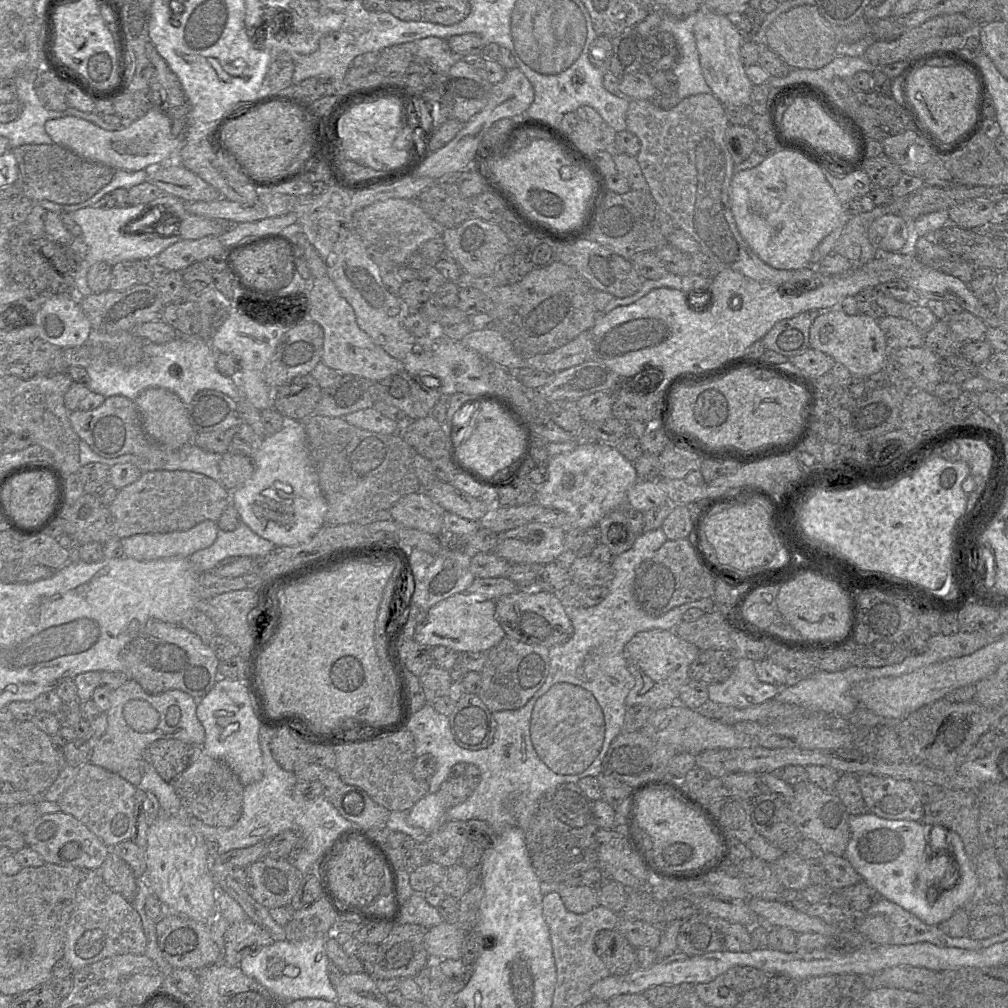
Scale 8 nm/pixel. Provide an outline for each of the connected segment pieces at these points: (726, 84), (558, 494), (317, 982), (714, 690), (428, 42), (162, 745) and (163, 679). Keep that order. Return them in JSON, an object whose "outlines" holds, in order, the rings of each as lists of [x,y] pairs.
{"outlines":[[[[705,7],[697,13],[698,20],[694,25],[694,36],[702,73],[712,94],[725,108],[750,105],[754,85],[746,75],[746,67],[740,56],[742,36],[727,16]]],[[[578,443],[572,451],[550,456],[546,463],[547,481],[536,488],[535,502],[557,510],[568,516],[568,526],[559,527],[563,531],[587,530],[598,526],[600,520],[609,512],[625,509],[628,490],[639,480],[633,462],[626,459],[616,446],[602,443]]],[[[316,936],[304,941],[274,941],[257,953],[244,956],[239,967],[284,1002],[306,998],[336,1001],[337,992],[328,976],[330,960],[325,950],[327,936]]],[[[738,658],[736,667],[725,681],[707,685],[709,701],[735,708],[748,708],[772,700],[780,689],[777,686],[761,682],[756,675],[755,661],[748,658]]],[[[427,36],[420,40],[411,42],[415,42],[415,57],[423,59],[434,73],[444,73],[456,62],[462,59],[450,49],[447,39],[442,39],[437,36]]],[[[158,739],[151,743],[147,751],[152,763],[166,782],[172,782],[189,765],[191,746],[178,739]]],[[[149,620],[122,651],[122,661],[128,676],[150,694],[181,690],[196,700],[204,697],[218,677],[219,660],[212,648],[181,624]]]]}

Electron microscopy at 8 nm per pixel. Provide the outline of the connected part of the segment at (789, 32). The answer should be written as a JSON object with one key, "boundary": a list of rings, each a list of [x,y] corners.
{"boundary":[[[816,5],[796,6],[782,13],[768,26],[764,43],[790,69],[821,69],[836,56],[834,26],[824,19]]]}

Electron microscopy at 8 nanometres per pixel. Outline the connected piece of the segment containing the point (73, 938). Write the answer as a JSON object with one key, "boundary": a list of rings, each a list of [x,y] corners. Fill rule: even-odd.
{"boundary":[[[83,870],[74,901],[74,908],[66,928],[64,958],[72,970],[104,958],[122,954],[144,954],[147,945],[142,921],[131,902],[112,891],[99,870]]]}

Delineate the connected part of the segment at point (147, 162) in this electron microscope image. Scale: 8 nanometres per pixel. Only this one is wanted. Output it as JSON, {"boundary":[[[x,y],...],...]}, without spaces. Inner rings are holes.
{"boundary":[[[151,107],[130,125],[117,131],[103,129],[91,121],[75,116],[50,119],[44,127],[55,144],[69,149],[85,160],[114,169],[153,169],[161,164],[176,161],[182,147],[182,136],[174,133],[174,124],[170,116],[159,107]]]}

